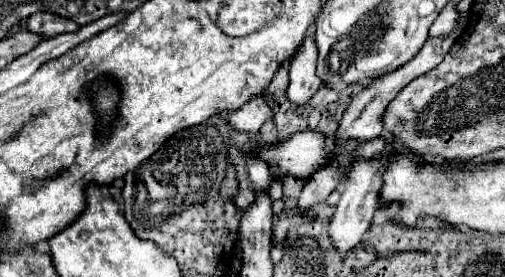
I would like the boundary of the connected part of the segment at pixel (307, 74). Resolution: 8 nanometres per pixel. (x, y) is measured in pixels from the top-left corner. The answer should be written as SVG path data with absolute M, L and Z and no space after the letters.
M309 36L303 42L303 48L299 48L299 56L295 56L289 66L287 98L293 104L307 104L307 100L311 100L313 94L319 90L321 84L315 74L315 68L315 38Z

